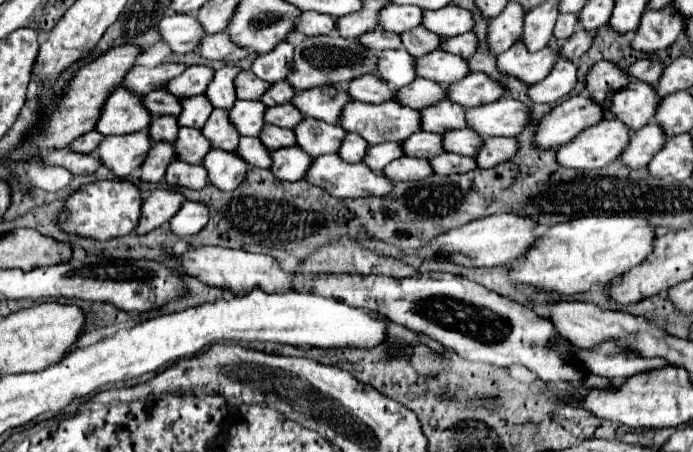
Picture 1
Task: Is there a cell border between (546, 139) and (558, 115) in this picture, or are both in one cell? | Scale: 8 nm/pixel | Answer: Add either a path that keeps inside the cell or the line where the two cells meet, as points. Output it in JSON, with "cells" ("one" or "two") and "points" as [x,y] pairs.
{"cells":"one","points":[[556,127]]}

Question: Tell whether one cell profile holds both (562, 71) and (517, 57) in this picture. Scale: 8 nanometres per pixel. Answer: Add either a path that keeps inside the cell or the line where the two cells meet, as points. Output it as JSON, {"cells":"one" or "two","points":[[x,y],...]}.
{"cells":"two","points":[[528,86],[535,85],[537,82],[545,79],[559,58]]}

